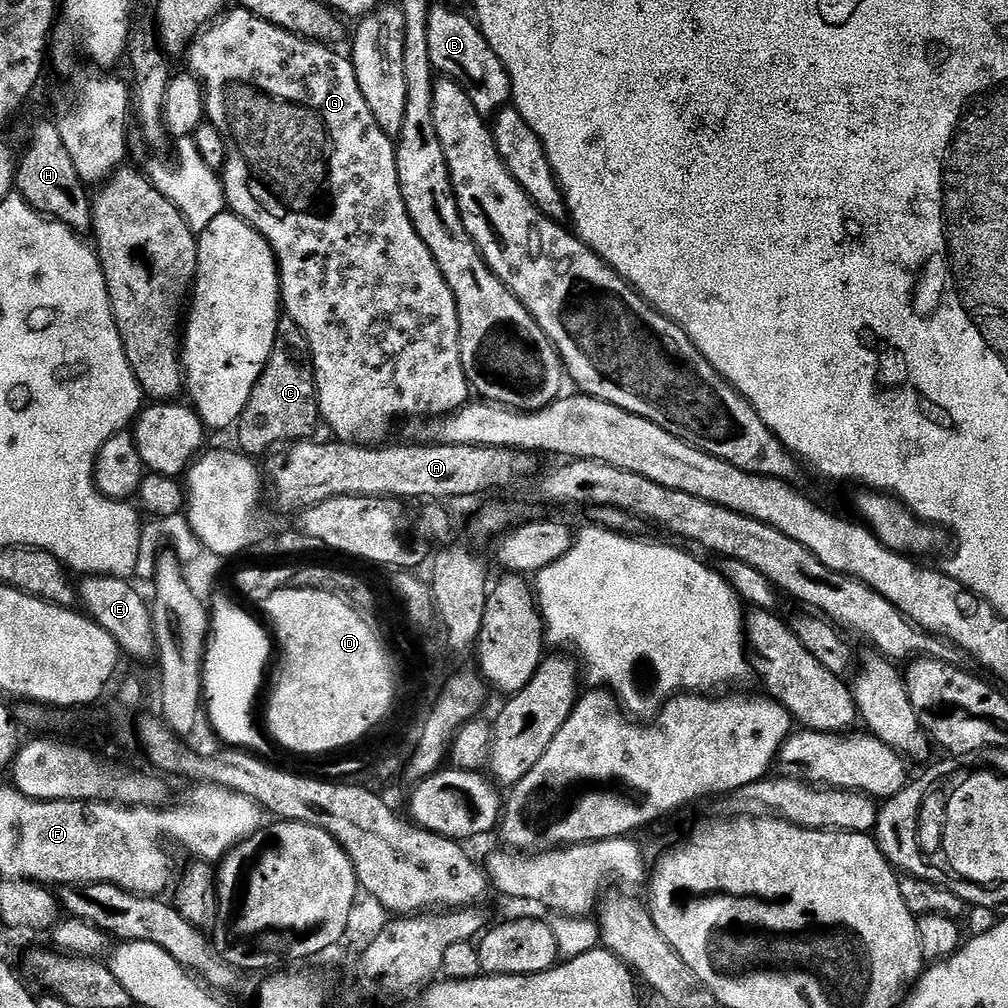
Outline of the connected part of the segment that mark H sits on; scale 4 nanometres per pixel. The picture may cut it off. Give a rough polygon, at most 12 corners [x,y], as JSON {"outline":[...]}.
{"outline":[[51,119],[33,126],[14,188],[35,212],[92,232],[89,189]]}

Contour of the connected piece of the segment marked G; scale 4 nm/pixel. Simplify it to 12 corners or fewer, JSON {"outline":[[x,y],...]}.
{"outline":[[239,6],[186,49],[335,439],[470,400],[351,59]]}

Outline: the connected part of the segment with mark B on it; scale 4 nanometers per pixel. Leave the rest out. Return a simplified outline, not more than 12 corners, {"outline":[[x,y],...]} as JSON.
{"outline":[[469,15],[427,18],[431,64],[480,116],[511,101],[505,64]]}

